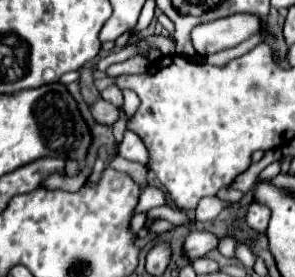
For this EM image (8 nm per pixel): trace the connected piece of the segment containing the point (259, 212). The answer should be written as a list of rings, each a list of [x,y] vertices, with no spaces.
[[[251,204],[249,210],[247,210],[247,214],[241,218],[241,224],[251,226],[251,228],[255,228],[259,232],[265,232],[269,216],[271,216],[271,212],[269,212],[267,206],[263,206],[263,204]]]

